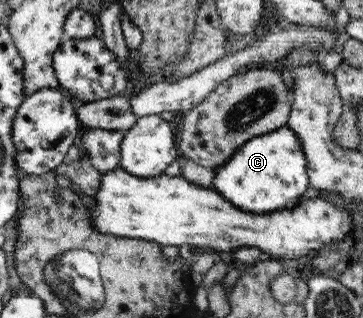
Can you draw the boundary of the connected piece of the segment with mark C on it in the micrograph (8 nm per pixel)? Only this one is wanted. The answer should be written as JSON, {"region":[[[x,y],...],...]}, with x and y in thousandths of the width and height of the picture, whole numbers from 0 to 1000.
{"region":[[[791,396],[719,425],[678,447],[623,513],[590,531],[595,575],[584,591],[628,626],[628,635],[636,635],[653,657],[694,667],[694,673],[727,673],[727,667],[777,660],[777,654],[802,657],[824,635],[821,623],[854,588],[840,484],[832,478],[815,418]]]}

